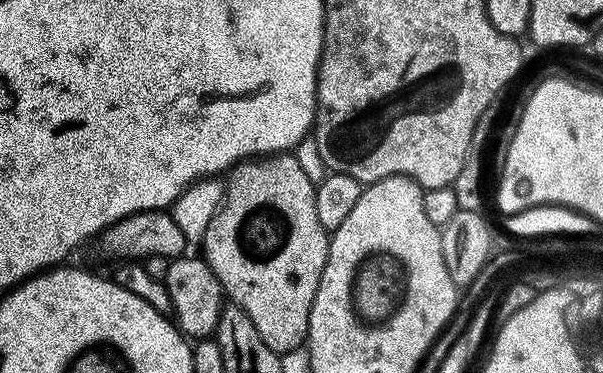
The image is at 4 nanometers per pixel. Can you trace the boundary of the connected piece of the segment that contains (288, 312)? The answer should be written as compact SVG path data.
M292 152L270 153L264 157L254 157L247 161L238 161L232 169L228 170L225 181L225 195L221 205L215 211L214 218L211 219L210 226L207 227L203 240L203 258L210 270L217 276L218 283L221 284L221 292L231 302L234 301L239 308L245 312L244 319L250 326L259 331L259 336L263 342L277 354L285 354L306 344L309 336L309 316L311 307L315 303L315 291L319 291L319 279L323 275L323 267L327 263L329 254L329 238L331 233L323 227L319 221L318 210L315 207L317 185L309 178L307 170L301 166L301 161Z

